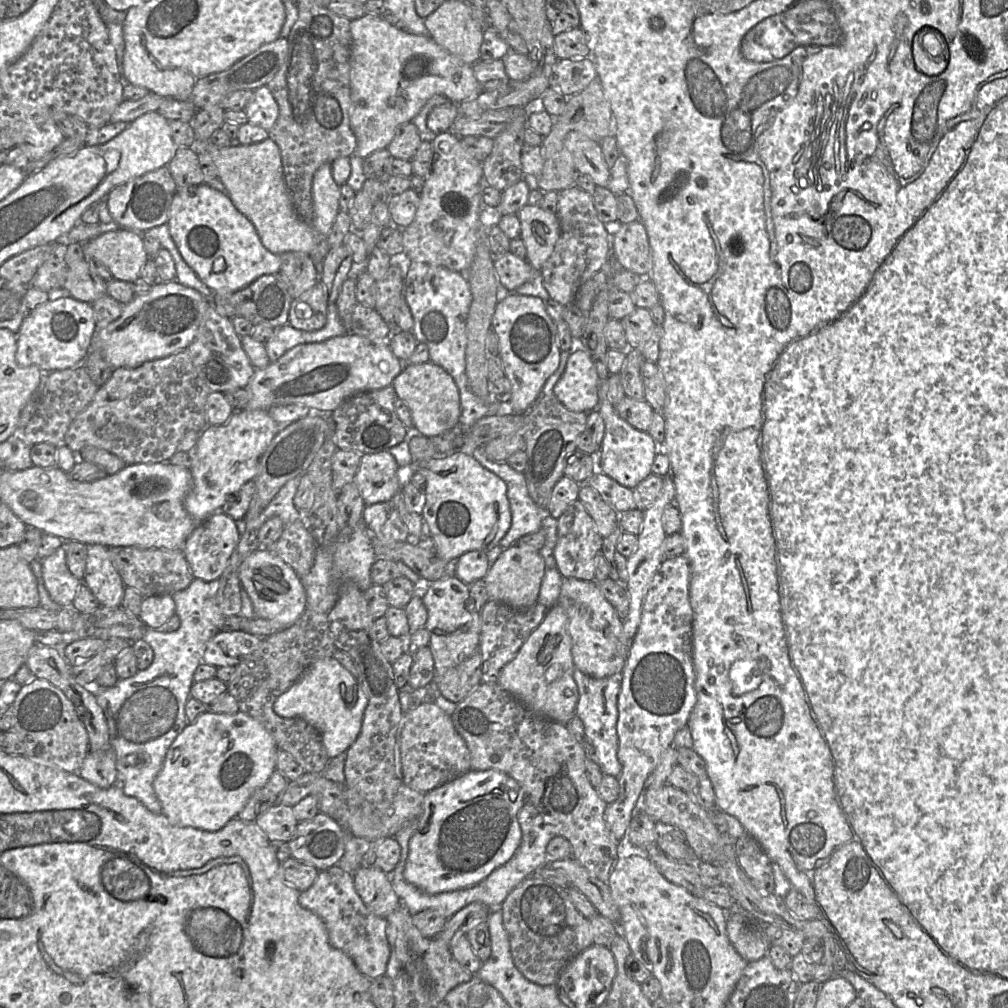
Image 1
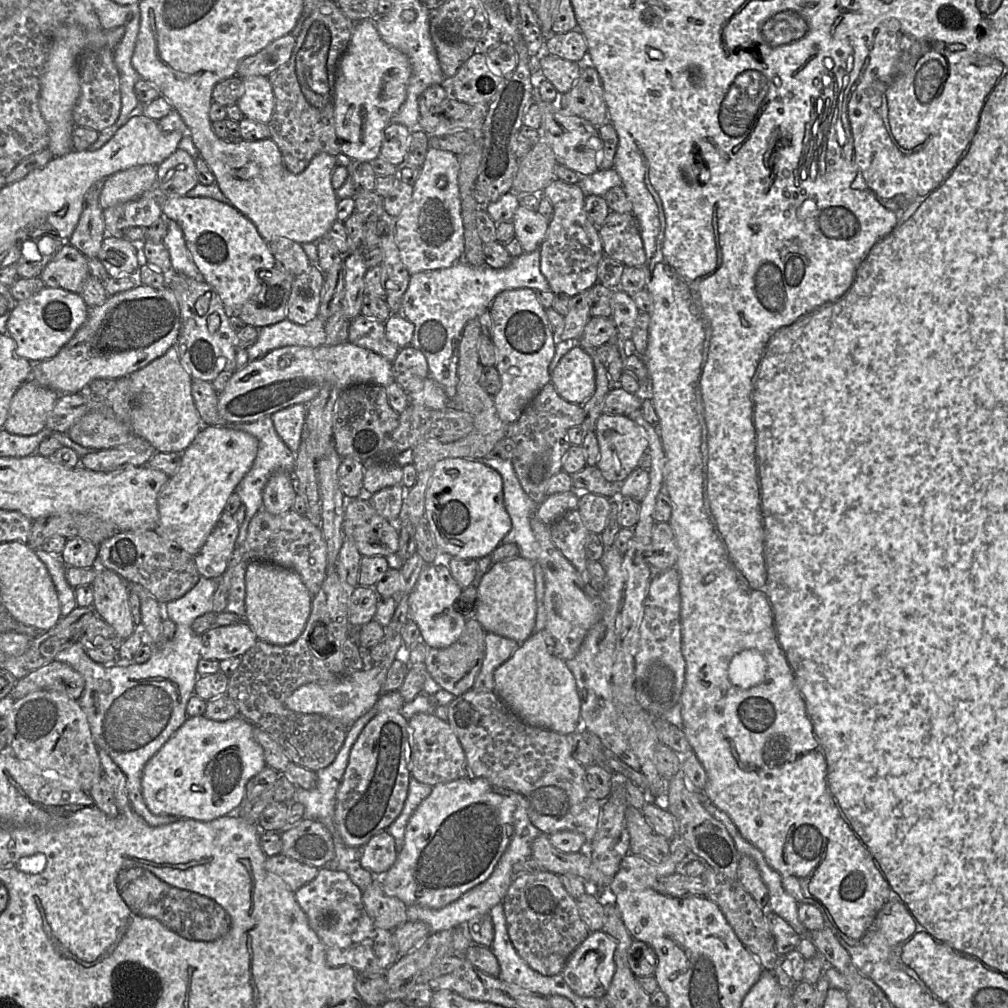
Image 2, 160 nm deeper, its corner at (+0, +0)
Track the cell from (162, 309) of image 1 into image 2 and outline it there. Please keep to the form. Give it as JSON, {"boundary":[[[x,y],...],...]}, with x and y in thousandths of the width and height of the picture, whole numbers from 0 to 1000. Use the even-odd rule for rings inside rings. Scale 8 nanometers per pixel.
{"boundary":[[[136,271],[134,272],[134,285],[126,289],[118,290],[110,293],[106,298],[98,303],[87,308],[87,313],[84,320],[76,327],[73,333],[60,346],[60,348],[52,355],[33,360],[30,376],[37,379],[39,382],[50,385],[58,391],[77,390],[83,387],[87,381],[98,375],[118,376],[126,374],[128,371],[144,364],[155,355],[161,353],[174,340],[179,327],[179,306],[173,291],[167,286],[154,287],[152,285],[143,283],[136,278]]]}

